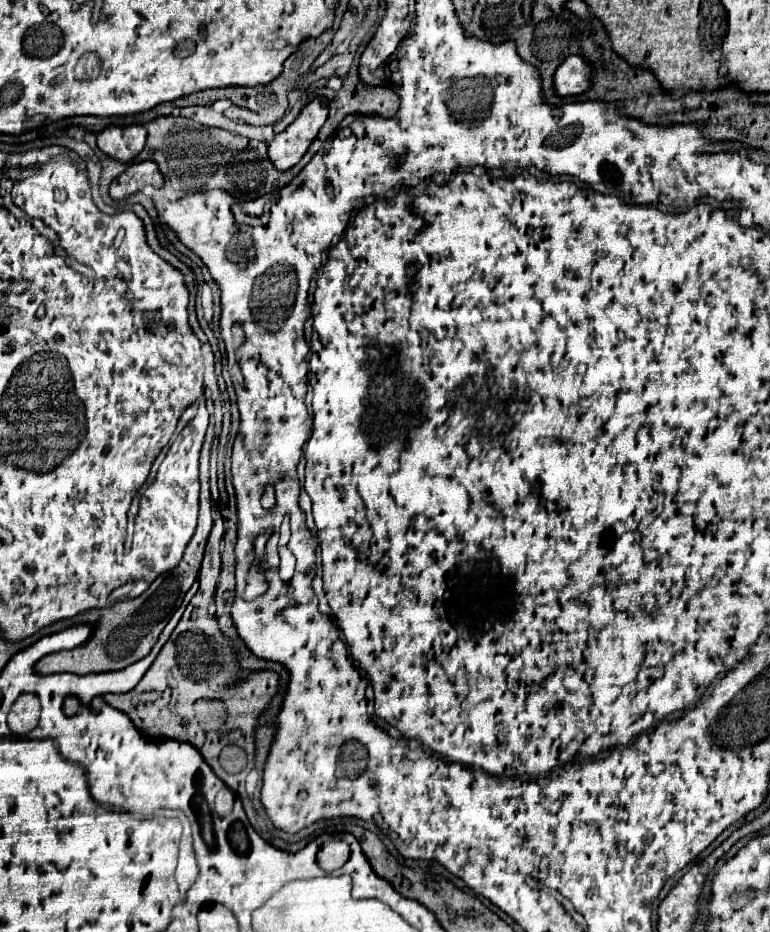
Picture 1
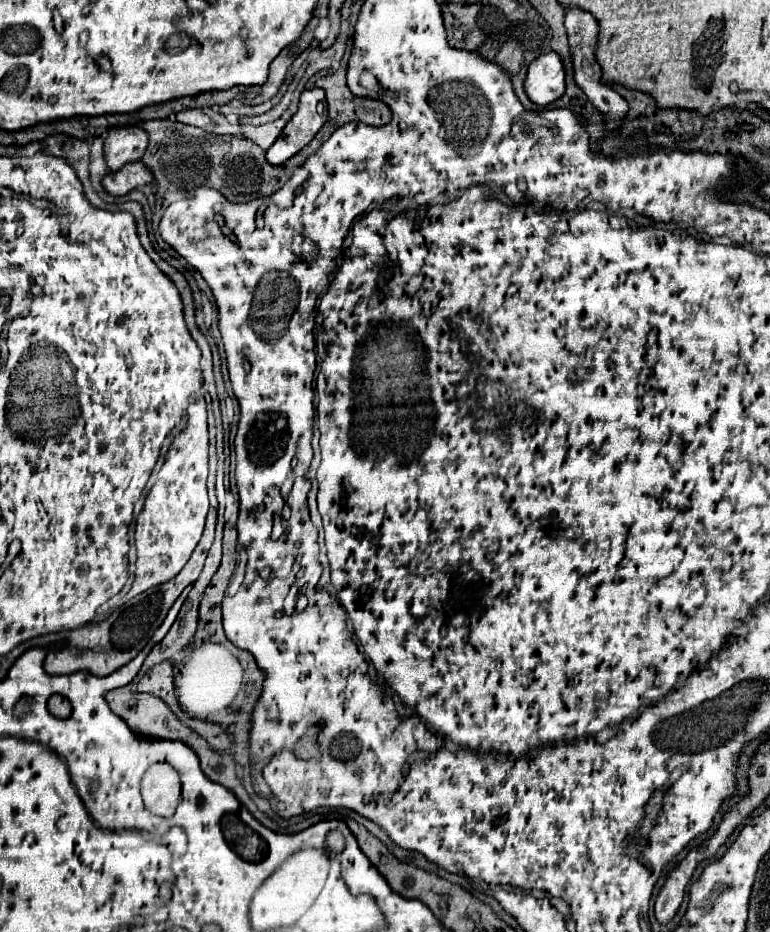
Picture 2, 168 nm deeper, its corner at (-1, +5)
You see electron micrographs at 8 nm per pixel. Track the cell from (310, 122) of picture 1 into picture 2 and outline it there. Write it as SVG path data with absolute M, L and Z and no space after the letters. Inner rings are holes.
M312 88L302 92L300 108L290 118L290 122L280 132L278 140L266 152L266 160L270 164L284 164L296 152L300 152L324 126L328 120L326 94L320 88Z

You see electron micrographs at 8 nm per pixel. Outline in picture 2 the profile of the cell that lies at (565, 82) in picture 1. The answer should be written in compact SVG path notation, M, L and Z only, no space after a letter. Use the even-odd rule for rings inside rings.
M556 52L538 56L526 76L526 94L532 102L546 106L558 100L566 90L566 74L562 58Z

